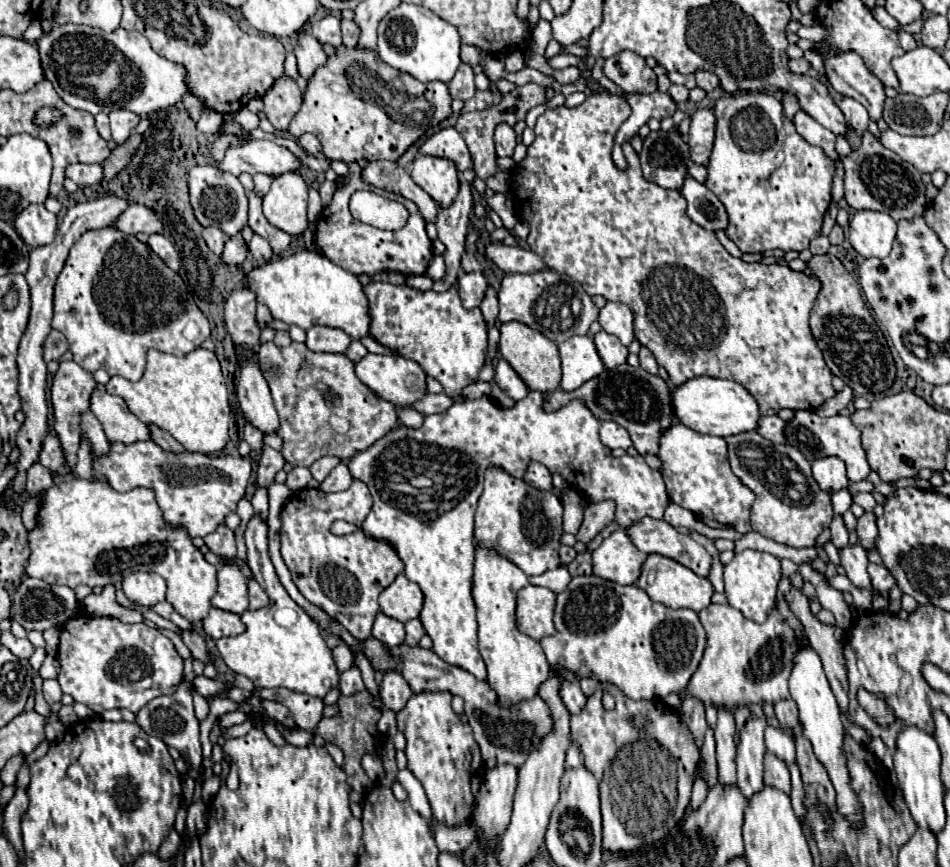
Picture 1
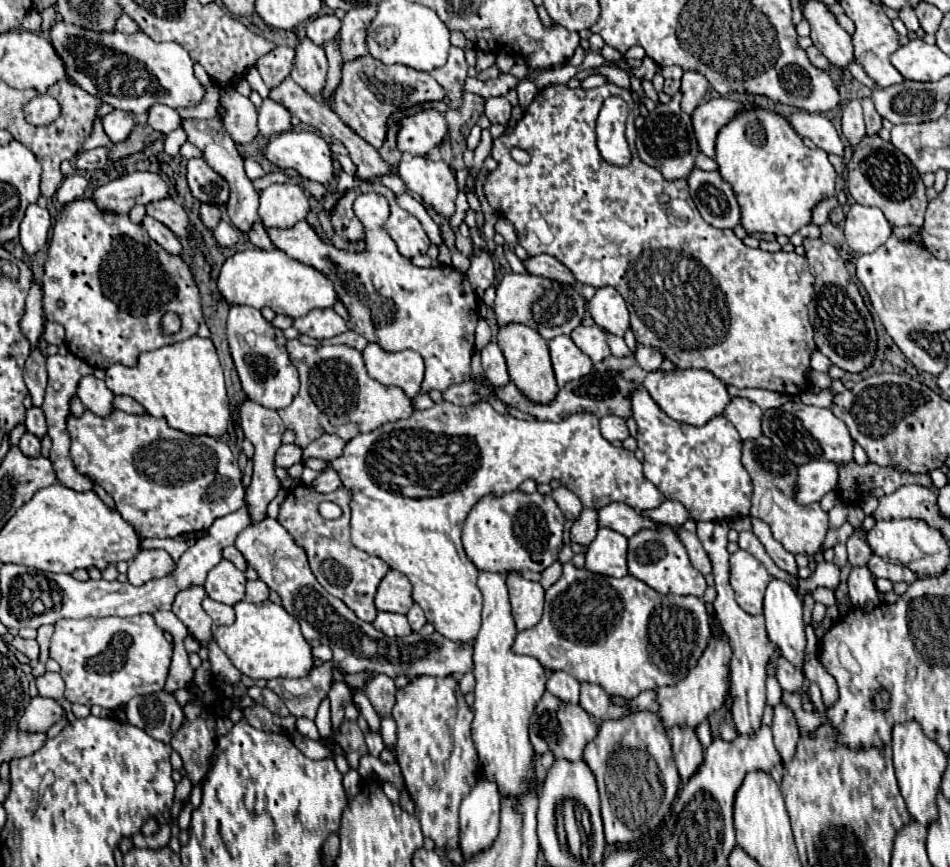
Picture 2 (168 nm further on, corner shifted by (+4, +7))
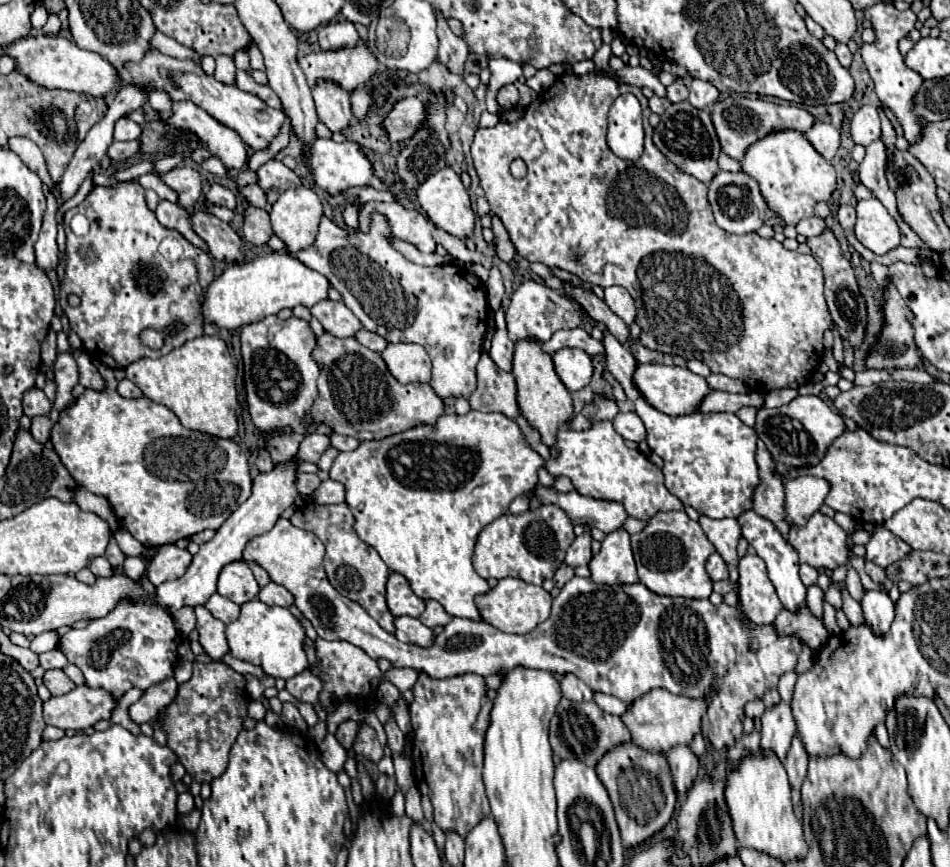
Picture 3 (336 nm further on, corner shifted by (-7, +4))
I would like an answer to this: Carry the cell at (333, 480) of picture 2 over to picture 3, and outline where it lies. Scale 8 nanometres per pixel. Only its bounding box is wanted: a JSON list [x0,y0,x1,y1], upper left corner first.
[313,480,345,504]

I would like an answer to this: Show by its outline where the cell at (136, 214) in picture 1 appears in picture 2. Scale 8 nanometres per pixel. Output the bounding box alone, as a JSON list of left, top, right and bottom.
[146,199,188,237]

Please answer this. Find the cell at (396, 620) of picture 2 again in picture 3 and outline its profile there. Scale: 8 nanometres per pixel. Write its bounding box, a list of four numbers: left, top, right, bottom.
[395,616,435,646]

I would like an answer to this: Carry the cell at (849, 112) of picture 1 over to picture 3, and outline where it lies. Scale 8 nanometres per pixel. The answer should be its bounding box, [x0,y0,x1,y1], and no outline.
[851,106,881,148]

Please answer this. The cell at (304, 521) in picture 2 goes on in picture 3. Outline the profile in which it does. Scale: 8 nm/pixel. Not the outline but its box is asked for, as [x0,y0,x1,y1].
[291,502,395,634]

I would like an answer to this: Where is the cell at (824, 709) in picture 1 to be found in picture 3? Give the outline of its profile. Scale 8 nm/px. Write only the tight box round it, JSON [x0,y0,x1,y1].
[737,510,805,608]

